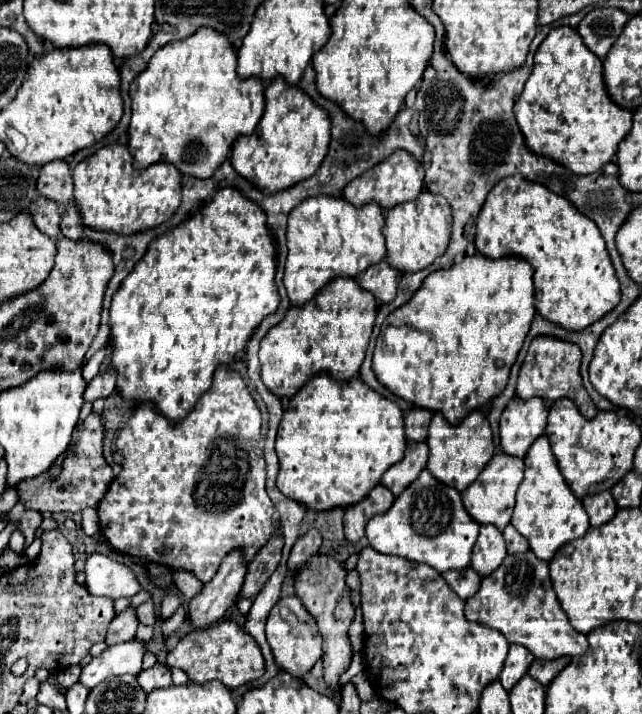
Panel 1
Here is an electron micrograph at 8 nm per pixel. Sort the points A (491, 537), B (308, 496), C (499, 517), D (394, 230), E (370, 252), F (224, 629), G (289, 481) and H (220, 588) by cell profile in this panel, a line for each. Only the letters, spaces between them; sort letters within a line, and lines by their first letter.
A
B G
C
D
E
F
H

